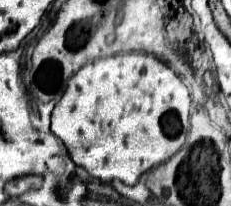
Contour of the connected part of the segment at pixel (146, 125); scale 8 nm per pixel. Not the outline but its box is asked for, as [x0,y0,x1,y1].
[51,53,191,185]

